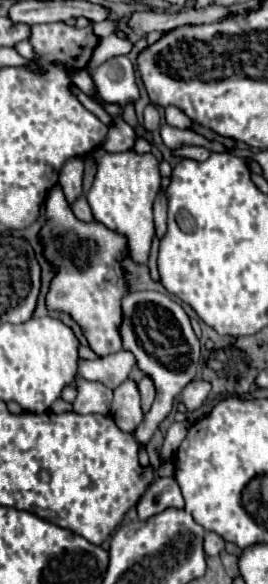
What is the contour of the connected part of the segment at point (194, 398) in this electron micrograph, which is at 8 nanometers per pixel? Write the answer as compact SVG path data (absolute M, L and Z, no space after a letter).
M193 380L193 382L189 382L183 388L181 402L187 406L189 412L193 412L193 410L197 410L205 402L209 390L211 390L211 384L209 382L205 382L205 380Z

